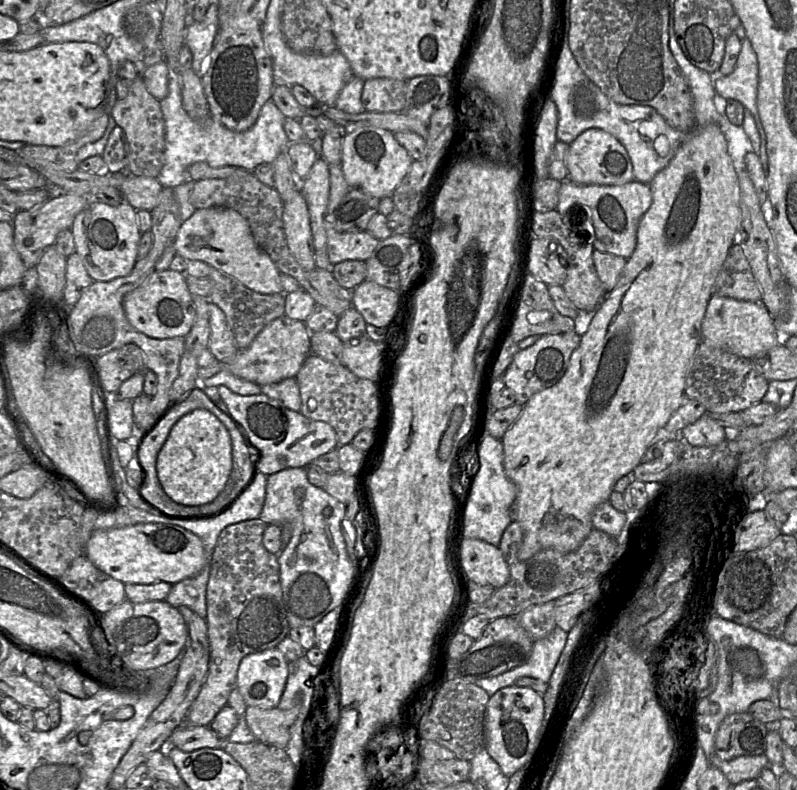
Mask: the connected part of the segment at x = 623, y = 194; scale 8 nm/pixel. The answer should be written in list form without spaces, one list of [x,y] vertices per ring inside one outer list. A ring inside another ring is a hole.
[[[570,179],[561,181],[556,210],[567,226],[577,216],[577,211],[588,217],[595,230],[594,249],[628,259],[636,247],[637,228],[640,219],[652,204],[648,184],[632,180],[622,185],[582,185]]]

